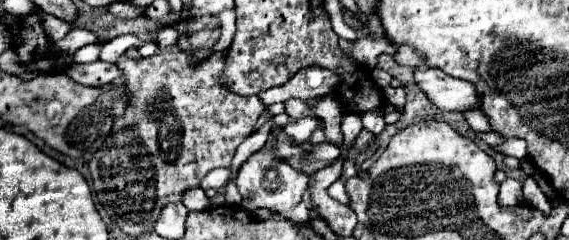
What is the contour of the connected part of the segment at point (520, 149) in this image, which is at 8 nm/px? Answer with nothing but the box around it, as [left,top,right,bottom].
[494,138,526,158]

